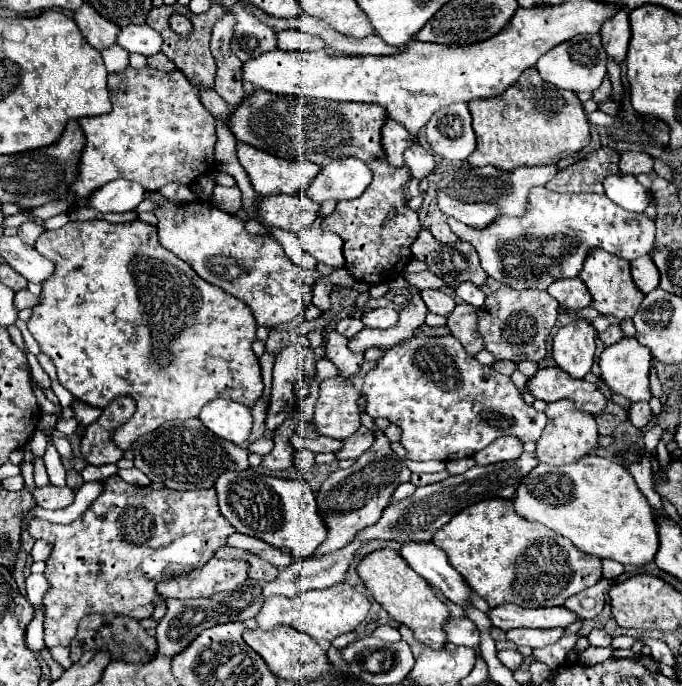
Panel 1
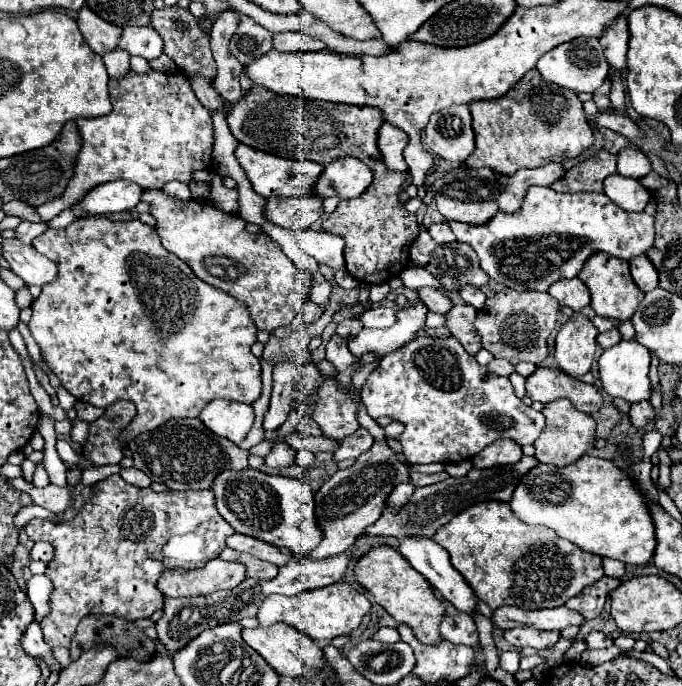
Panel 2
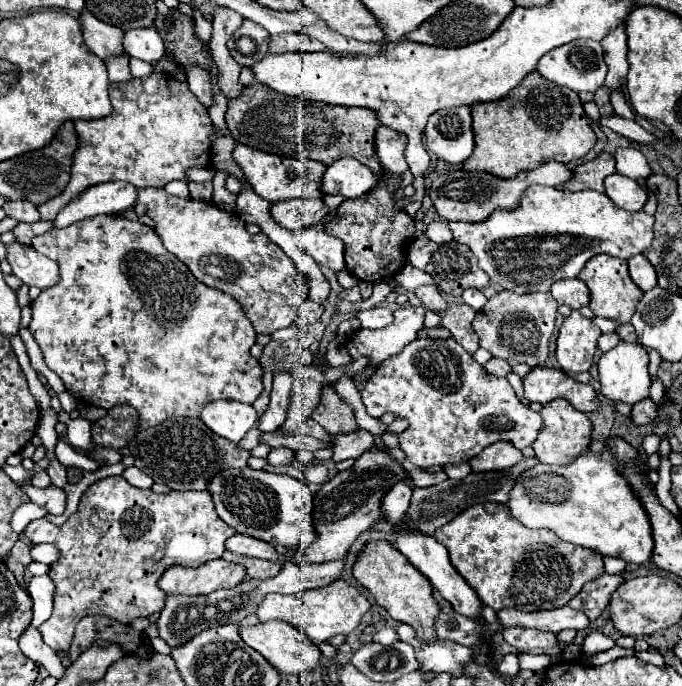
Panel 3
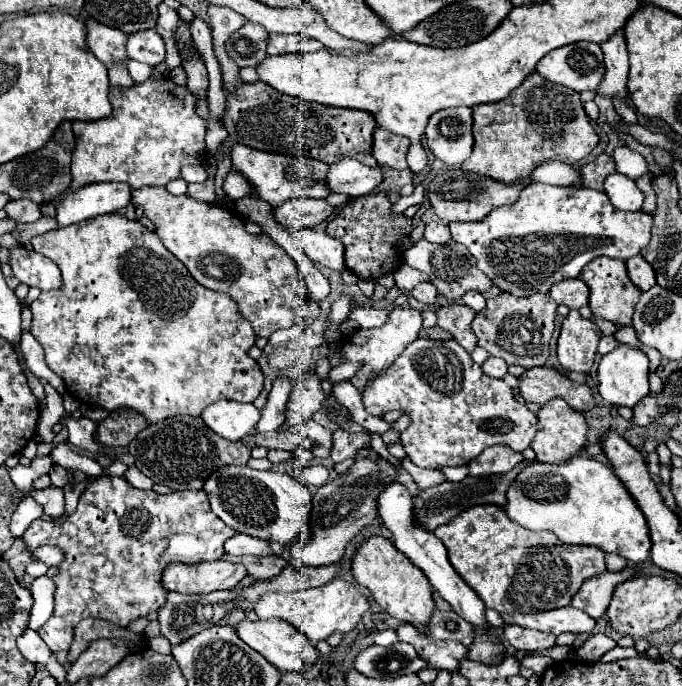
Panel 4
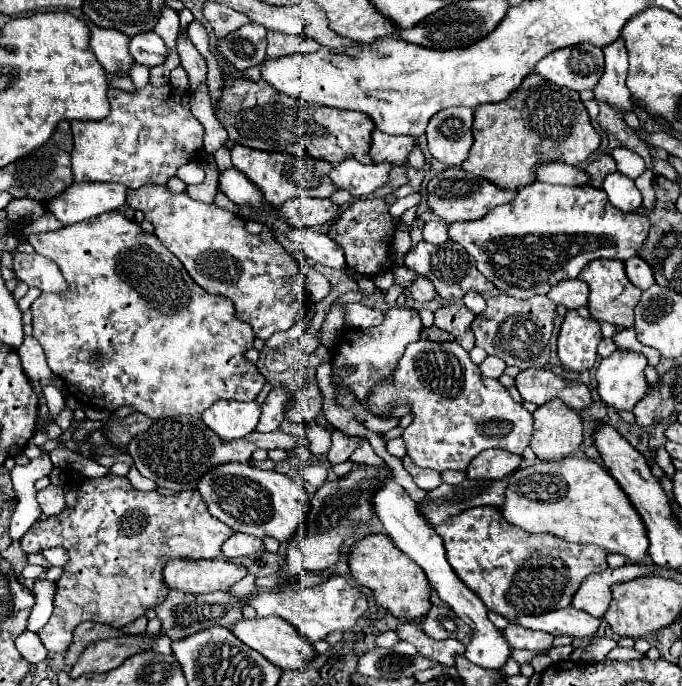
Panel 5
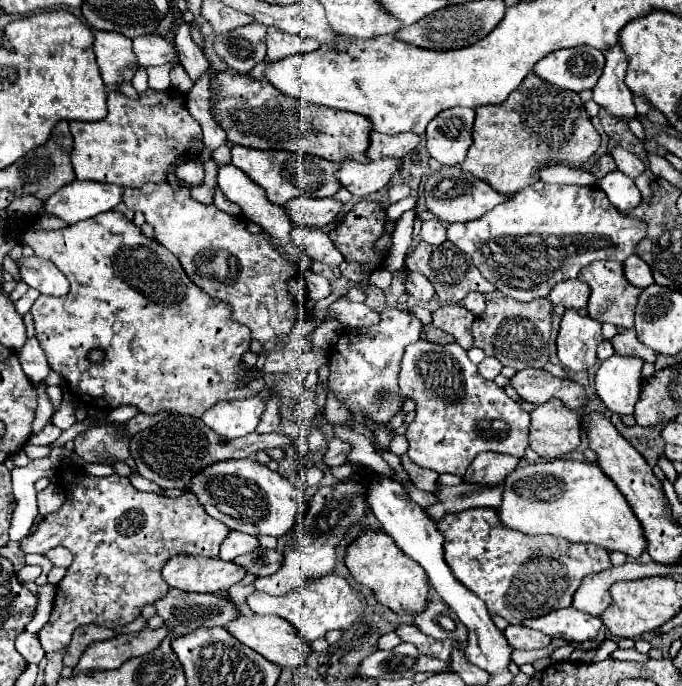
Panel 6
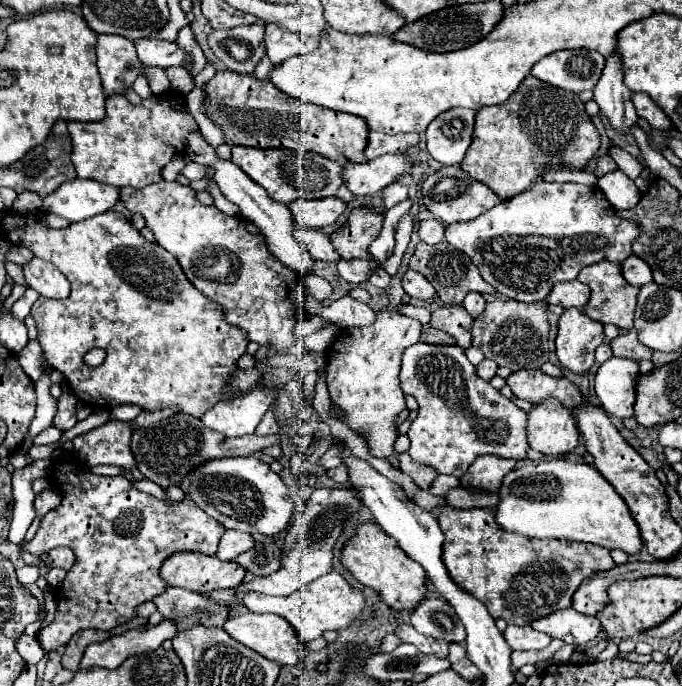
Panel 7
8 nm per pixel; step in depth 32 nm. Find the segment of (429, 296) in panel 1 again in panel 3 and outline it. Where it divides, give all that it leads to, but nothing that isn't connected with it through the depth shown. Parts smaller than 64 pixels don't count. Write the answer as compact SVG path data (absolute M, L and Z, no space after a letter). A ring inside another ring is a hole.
M434 284L418 286L418 288L414 290L414 294L420 298L420 302L422 302L426 308L430 308L430 310L434 310L434 312L440 312L440 310L444 310L444 308L448 306L448 302L444 300L444 296L438 292L438 288L436 288Z

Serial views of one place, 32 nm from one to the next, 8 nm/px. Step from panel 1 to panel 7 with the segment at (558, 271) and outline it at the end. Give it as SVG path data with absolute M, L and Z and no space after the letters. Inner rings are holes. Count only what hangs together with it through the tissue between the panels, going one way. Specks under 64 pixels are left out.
M538 180L526 192L506 202L500 202L496 208L484 212L484 216L446 226L444 238L454 248L466 252L480 270L482 278L492 284L500 294L524 304L532 304L536 300L546 300L548 292L556 282L574 280L580 270L590 264L596 264L604 258L616 264L624 262L632 254L632 242L640 234L642 232L636 224L622 220L614 214L612 204L608 204L600 190L580 184L558 184Z

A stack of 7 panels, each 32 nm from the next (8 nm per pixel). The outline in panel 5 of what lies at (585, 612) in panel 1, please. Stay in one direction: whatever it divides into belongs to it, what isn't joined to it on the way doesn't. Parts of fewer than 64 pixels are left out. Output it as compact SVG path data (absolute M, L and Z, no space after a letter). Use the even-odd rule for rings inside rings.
M626 562L620 568L608 568L596 576L588 576L588 580L584 580L584 584L580 584L580 588L572 600L572 606L582 612L588 612L590 616L602 618L612 600L612 594L610 594L612 584L628 582L628 580L634 580L640 576L650 576L656 570L662 570L662 568L656 564Z

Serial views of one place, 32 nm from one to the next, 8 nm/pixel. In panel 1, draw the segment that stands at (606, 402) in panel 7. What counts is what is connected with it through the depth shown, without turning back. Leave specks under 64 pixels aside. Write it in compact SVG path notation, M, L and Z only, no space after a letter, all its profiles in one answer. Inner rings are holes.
M622 338L608 346L600 356L600 378L610 394L620 394L630 402L650 400L650 372L652 354L636 338Z

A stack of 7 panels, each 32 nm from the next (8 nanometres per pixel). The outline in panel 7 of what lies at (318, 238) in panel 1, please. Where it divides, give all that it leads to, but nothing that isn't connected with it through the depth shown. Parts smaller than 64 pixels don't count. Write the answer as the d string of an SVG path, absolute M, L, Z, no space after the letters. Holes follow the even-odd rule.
M296 228L294 232L296 240L300 240L302 248L306 248L310 252L310 256L314 260L340 260L340 256L336 254L328 234L324 234L322 230L312 230L312 228Z

